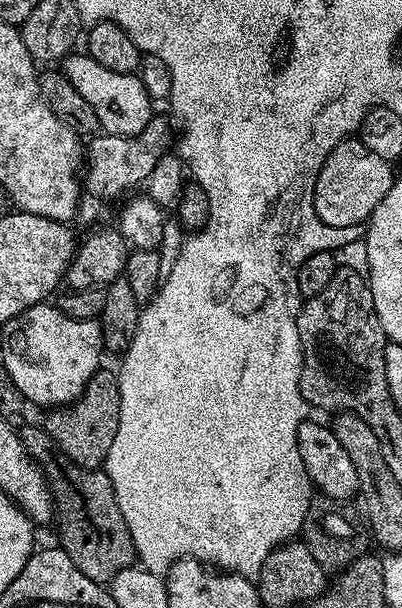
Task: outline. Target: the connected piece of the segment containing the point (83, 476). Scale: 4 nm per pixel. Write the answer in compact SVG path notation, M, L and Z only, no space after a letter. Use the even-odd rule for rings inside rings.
M26 425L20 428L19 434L21 444L45 474L45 484L53 495L55 527L61 530L61 550L75 561L79 573L91 577L96 583L112 584L114 577L123 569L134 566L137 559L127 521L123 521L123 513L119 513L113 478L103 469L81 467L71 462L57 448L57 442L45 432L44 426Z

